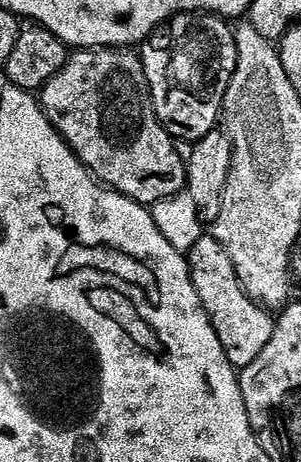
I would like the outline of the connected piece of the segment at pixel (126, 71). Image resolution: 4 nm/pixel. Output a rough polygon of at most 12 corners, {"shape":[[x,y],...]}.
{"shape":[[133,48],[71,52],[41,89],[107,189],[153,207],[187,188]]}

